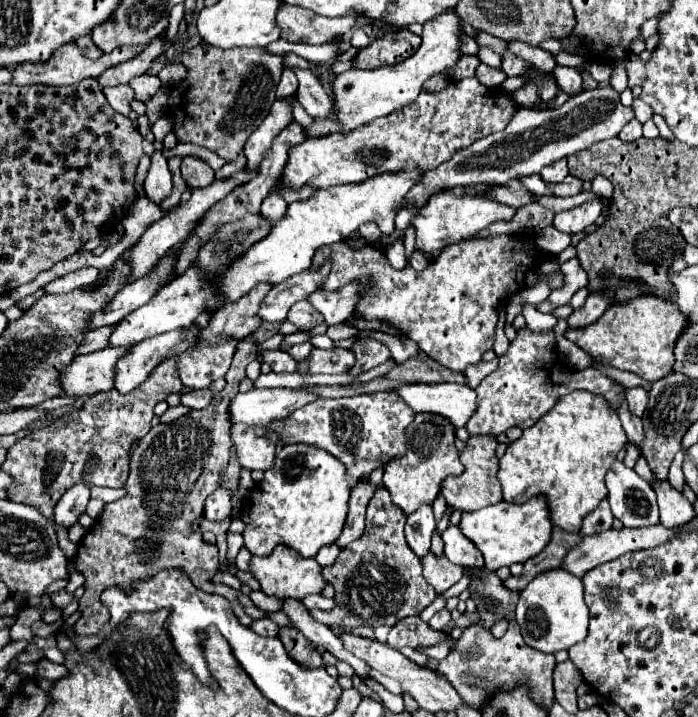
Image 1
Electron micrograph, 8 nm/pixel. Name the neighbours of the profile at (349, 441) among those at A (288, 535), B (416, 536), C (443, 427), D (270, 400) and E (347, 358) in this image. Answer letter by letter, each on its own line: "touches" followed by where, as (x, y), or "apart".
A: touches (326, 451)
B: apart
C: touches (405, 442)
D: touches (291, 413)
E: apart

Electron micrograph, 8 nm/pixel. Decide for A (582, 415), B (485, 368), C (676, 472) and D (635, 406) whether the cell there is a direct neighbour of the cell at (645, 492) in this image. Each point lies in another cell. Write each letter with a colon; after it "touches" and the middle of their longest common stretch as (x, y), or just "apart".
A: touches (604, 478)
B: apart
C: apart
D: apart

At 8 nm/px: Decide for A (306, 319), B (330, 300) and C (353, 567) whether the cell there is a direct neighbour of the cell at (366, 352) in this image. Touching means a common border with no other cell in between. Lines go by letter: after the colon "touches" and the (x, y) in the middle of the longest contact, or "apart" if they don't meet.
A: apart
B: apart
C: apart

